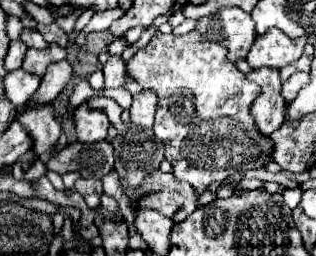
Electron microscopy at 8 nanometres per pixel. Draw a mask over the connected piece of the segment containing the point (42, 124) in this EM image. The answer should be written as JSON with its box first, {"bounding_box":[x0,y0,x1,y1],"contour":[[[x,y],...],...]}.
{"bounding_box":[18,104,60,156],"contour":[[[36,104],[24,108],[24,112],[18,116],[22,126],[30,132],[34,138],[34,154],[40,156],[46,150],[52,150],[60,136],[60,124],[54,120],[54,106],[52,104]]]}

